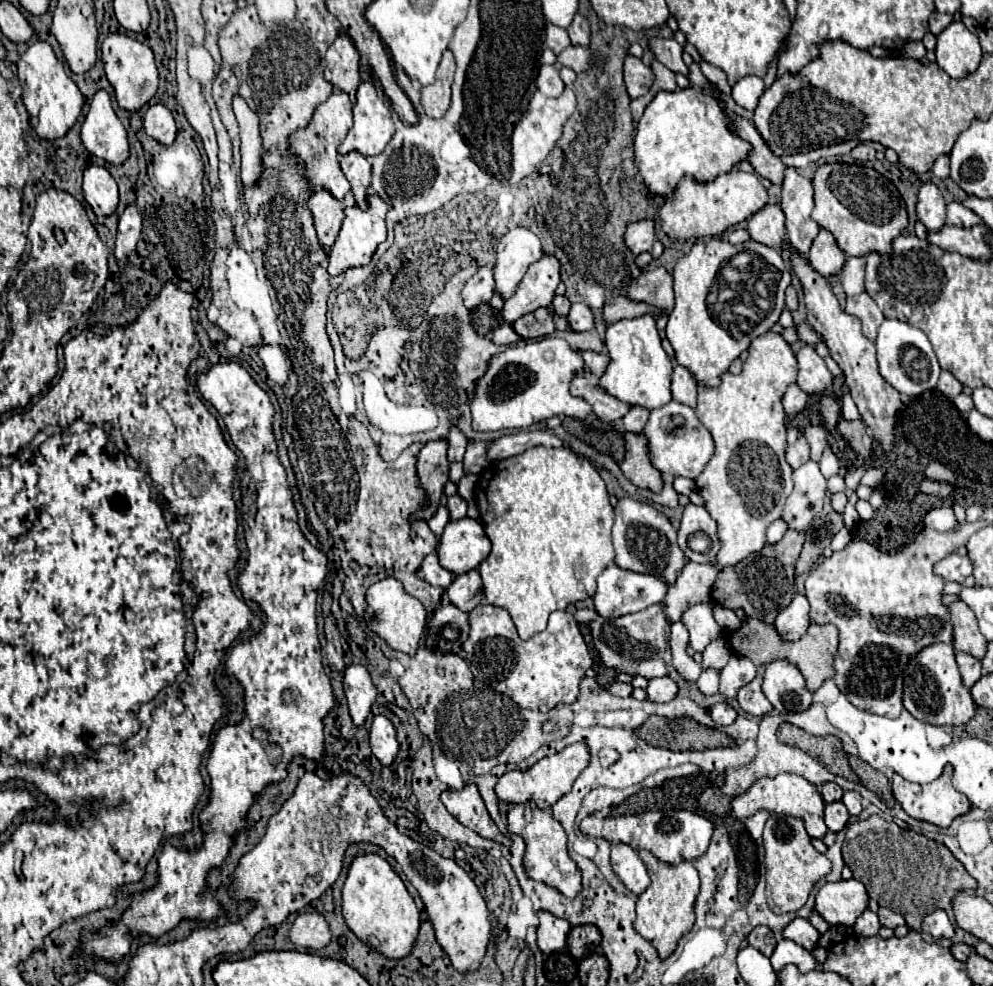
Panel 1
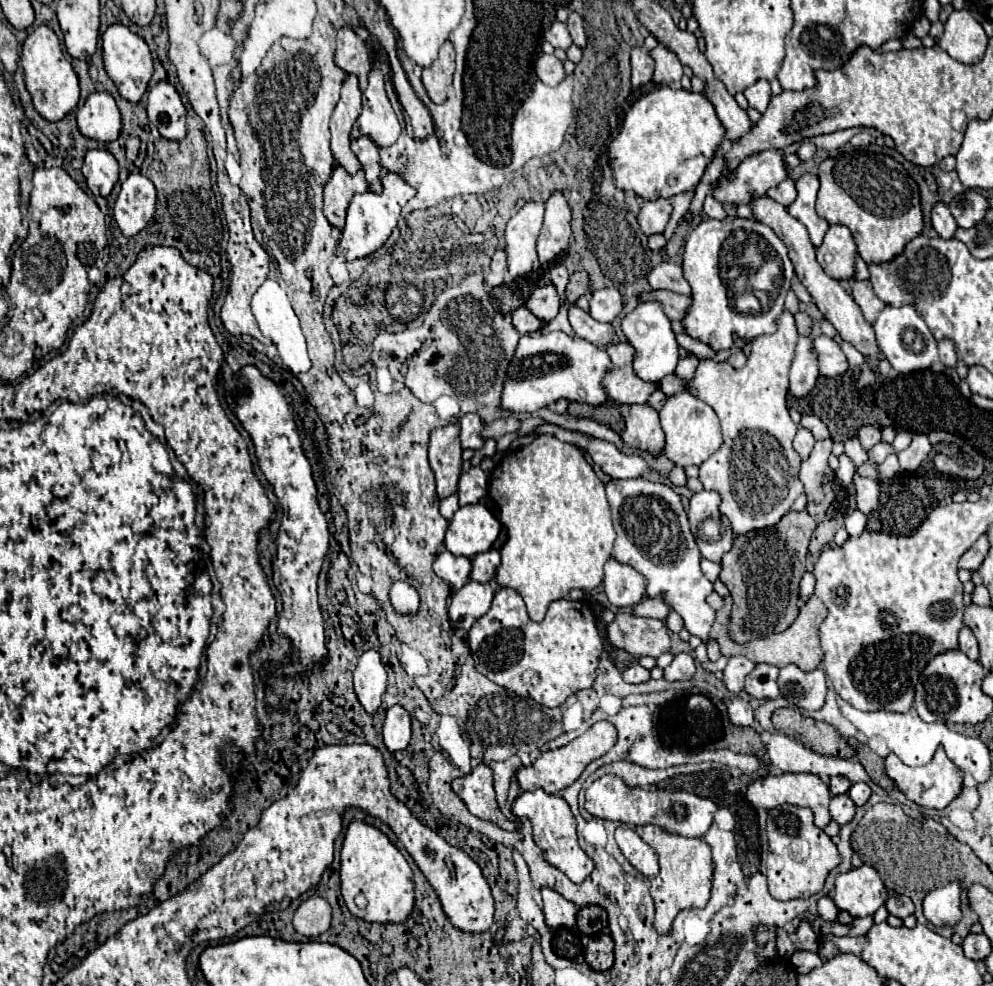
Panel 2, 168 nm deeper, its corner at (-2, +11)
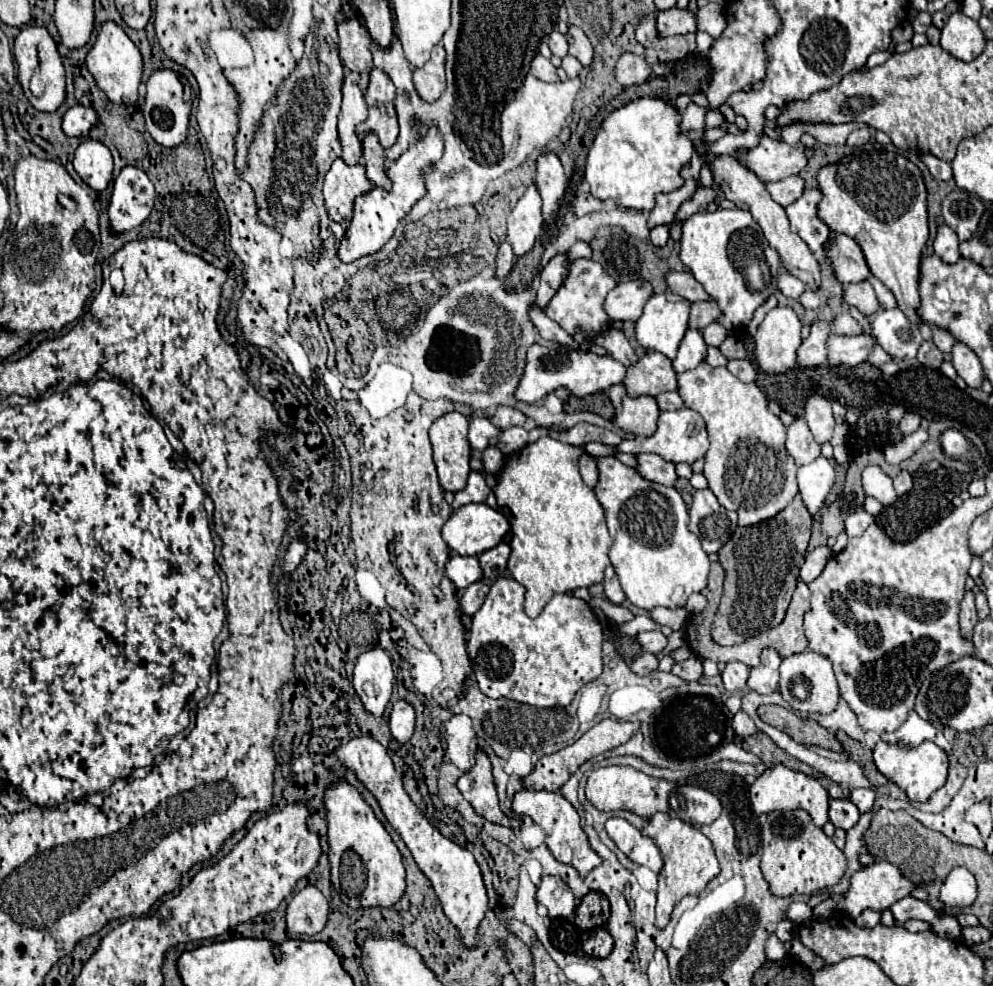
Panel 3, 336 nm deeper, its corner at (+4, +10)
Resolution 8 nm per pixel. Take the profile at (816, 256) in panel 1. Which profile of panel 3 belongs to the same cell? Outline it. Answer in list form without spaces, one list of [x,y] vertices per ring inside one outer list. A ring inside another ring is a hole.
[[[834,233],[834,241],[828,241],[828,245],[830,249],[826,249],[826,261],[834,267],[834,273],[842,285],[858,283],[870,277],[862,249],[852,237]]]

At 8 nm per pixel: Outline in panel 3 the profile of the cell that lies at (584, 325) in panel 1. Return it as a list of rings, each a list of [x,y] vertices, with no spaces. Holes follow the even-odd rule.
[[[644,279],[620,283],[608,293],[604,311],[612,321],[636,321],[642,315],[642,307],[650,295],[652,287]]]

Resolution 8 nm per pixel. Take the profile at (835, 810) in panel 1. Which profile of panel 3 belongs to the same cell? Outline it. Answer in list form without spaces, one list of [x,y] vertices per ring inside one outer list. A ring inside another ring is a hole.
[[[830,799],[830,821],[834,827],[848,831],[860,817],[860,811],[850,799]]]

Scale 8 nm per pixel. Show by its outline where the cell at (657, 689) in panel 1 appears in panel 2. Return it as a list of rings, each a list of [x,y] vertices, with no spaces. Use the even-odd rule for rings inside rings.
[[[676,654],[672,664],[664,668],[664,678],[666,680],[690,680],[694,676],[694,658],[690,654]]]

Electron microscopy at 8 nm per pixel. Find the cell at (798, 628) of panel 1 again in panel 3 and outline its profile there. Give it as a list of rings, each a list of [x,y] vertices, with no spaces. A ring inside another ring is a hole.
[[[820,545],[814,551],[810,551],[808,557],[806,557],[806,561],[804,561],[804,565],[800,567],[800,579],[804,583],[814,581],[822,573],[822,569],[824,569],[824,565],[826,565],[826,561],[830,557],[832,557],[832,549],[826,547],[826,545]]]

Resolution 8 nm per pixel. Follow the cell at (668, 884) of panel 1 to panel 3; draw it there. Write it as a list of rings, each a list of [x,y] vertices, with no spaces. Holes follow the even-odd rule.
[[[656,813],[654,817],[648,819],[648,825],[642,829],[642,835],[650,837],[658,845],[664,859],[664,867],[658,875],[658,891],[656,891],[658,903],[656,903],[656,923],[654,923],[658,929],[662,929],[666,927],[674,905],[686,895],[700,895],[706,889],[708,881],[712,881],[720,873],[720,867],[710,839],[704,837],[700,829],[690,823],[684,823],[680,819],[670,819],[664,813]]]

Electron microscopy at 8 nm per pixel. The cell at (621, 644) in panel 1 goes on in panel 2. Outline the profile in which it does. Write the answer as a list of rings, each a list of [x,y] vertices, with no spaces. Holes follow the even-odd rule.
[[[618,610],[612,624],[606,628],[610,642],[636,658],[652,656],[670,650],[670,636],[664,622],[654,618],[634,618],[630,610]]]

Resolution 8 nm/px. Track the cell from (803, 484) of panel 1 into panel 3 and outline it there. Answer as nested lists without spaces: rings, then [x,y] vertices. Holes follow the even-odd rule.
[[[812,393],[806,401],[806,407],[804,407],[804,419],[808,421],[808,427],[810,427],[816,443],[822,445],[822,443],[830,441],[836,423],[834,423],[828,399]]]

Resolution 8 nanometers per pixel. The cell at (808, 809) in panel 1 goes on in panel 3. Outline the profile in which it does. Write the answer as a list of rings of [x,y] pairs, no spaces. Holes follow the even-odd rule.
[[[784,765],[768,767],[750,787],[750,803],[754,813],[770,813],[770,811],[792,811],[792,809],[804,809],[812,817],[816,827],[822,827],[828,821],[828,791],[820,785],[818,779],[808,777],[804,773],[792,771]]]

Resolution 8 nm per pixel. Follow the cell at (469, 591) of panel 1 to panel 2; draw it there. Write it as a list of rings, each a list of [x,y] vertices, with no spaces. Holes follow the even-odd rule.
[[[492,548],[488,552],[482,552],[480,556],[472,558],[472,580],[476,582],[490,582],[496,576],[496,568],[500,564],[500,550]]]

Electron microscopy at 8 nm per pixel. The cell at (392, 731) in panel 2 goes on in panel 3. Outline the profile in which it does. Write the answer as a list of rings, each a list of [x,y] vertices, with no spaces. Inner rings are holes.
[[[396,701],[390,713],[390,735],[398,743],[406,743],[414,733],[414,707],[406,701]]]

